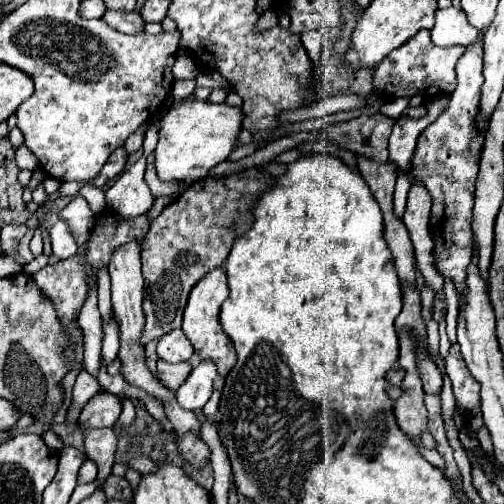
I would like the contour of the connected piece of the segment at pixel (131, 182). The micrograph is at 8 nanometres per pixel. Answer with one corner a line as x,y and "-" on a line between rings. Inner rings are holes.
146,154
136,164
126,168
116,180
116,184
106,192
106,206
113,213
125,218
127,215
142,216
152,208
154,196
148,184
144,182
144,170
146,170
144,157
147,158

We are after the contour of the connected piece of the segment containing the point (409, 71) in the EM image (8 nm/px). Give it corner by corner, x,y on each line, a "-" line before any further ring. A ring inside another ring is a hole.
420,30
420,34
412,38
412,42
406,42
404,46
400,46
400,50
388,54
388,58
384,58
384,62
374,68
374,76
372,76
374,90
380,90
386,100
400,96
410,98
416,94
430,94
430,96
452,94
456,88
454,66
462,52
464,48
460,46
452,46
452,48
432,46
432,40
428,38
428,30

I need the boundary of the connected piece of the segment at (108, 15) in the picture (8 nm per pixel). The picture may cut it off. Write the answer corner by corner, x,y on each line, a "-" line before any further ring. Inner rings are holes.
106,10
102,20
118,32
138,34
144,30
144,20
138,12
124,12
124,10

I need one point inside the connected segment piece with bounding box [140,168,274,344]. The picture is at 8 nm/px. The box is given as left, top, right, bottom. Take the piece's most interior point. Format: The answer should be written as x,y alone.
193,235

